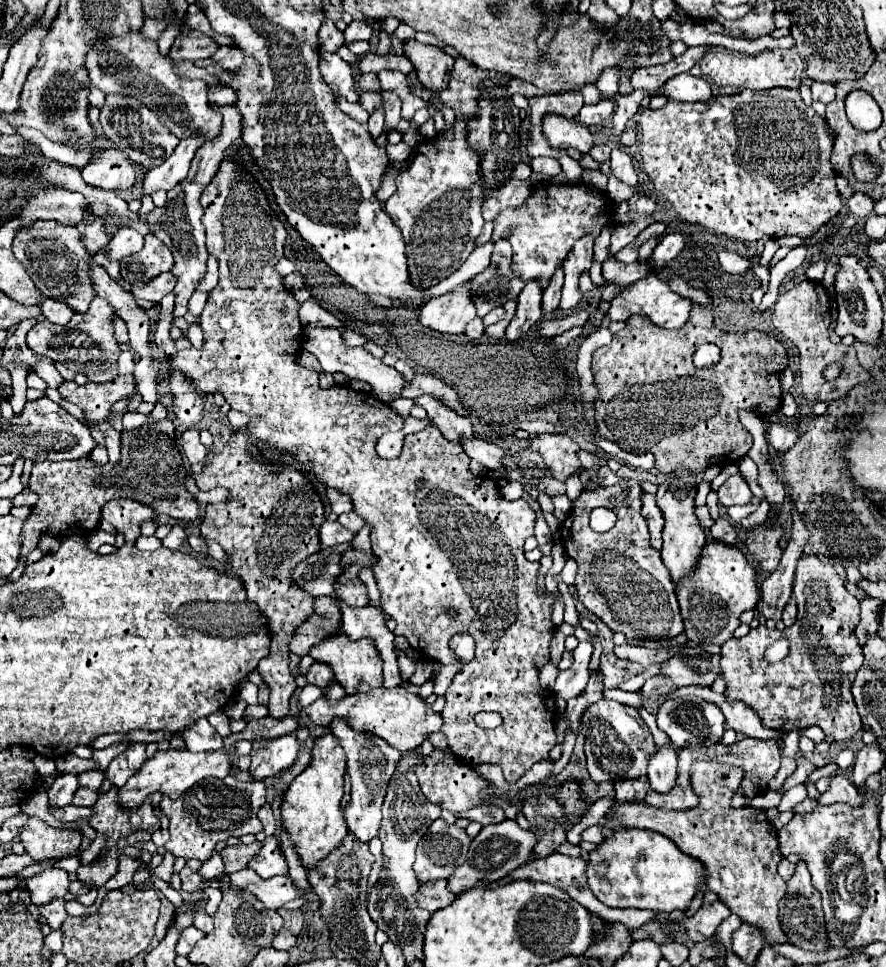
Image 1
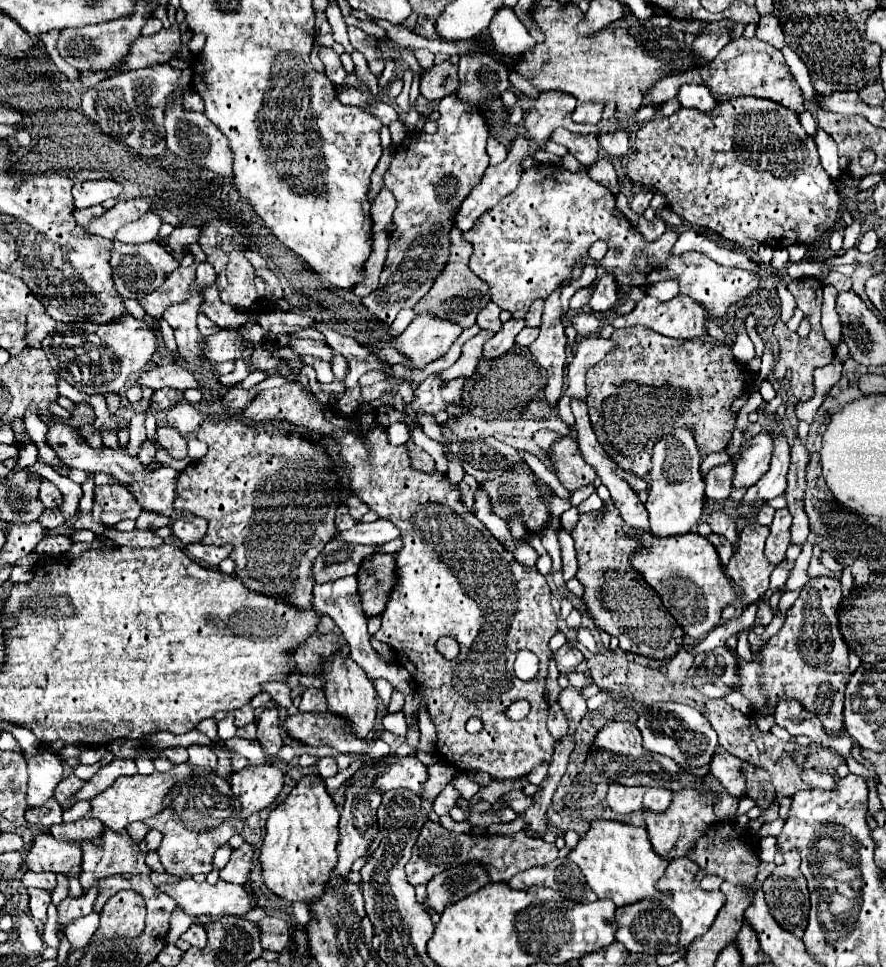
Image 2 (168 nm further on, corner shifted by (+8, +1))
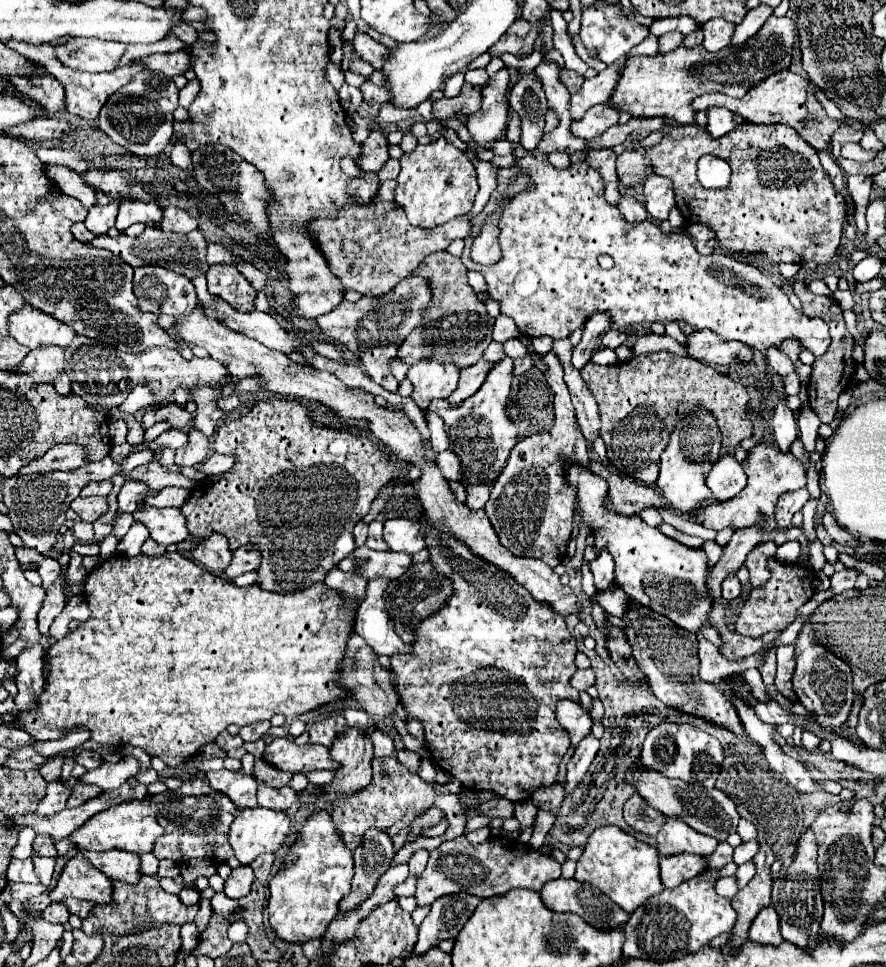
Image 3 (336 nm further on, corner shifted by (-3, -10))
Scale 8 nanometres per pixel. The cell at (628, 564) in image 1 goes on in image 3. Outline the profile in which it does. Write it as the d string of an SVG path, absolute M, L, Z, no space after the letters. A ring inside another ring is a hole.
M630 600L630 604L628 604L622 620L626 624L622 630L626 634L628 644L632 646L632 656L636 660L636 664L640 666L640 670L646 674L646 680L650 684L650 690L656 694L656 698L660 698L664 704L668 704L672 708L682 708L682 712L696 714L696 716L704 716L708 720L714 720L716 724L724 724L728 728L734 728L734 732L738 732L738 734L744 734L734 704L724 694L720 694L720 690L716 690L714 684L702 682L696 676L696 672L698 672L698 638L696 638L696 634L686 632L684 628L676 626L672 620L660 616L652 608L646 608L646 606L642 606L642 604L634 602L634 600Z

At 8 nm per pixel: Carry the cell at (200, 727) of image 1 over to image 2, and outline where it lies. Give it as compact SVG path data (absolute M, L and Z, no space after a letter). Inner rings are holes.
M191 745L187 751L189 751L189 763L191 763L191 765L209 767L209 769L217 769L217 755L213 753L213 747Z

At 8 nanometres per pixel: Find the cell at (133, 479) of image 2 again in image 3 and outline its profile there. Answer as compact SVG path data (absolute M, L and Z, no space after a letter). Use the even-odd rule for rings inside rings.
M144 504L142 508L136 508L134 520L142 522L150 530L150 538L154 538L162 546L178 544L188 538L186 520L180 508L156 508Z

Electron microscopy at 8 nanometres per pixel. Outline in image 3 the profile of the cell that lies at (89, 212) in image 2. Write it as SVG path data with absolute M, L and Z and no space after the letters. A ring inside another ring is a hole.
M83 222L74 224L71 228L74 237L82 243L90 243L97 235L88 231Z

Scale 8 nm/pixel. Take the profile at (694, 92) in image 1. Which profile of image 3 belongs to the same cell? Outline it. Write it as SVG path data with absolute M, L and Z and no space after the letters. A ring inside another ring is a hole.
M712 106L706 110L708 114L708 126L706 130L714 136L714 138L720 138L724 134L728 134L736 124L744 122L742 116L736 116L734 112L726 110L726 108L718 108L718 106Z

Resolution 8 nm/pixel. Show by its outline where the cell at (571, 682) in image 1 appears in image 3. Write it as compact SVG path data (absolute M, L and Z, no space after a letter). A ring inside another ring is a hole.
M586 734L580 744L576 746L576 752L572 756L572 760L568 762L568 776L566 776L566 784L568 784L568 792L572 788L576 788L576 784L584 778L588 766L592 764L596 752L598 752L598 744L600 740L594 738L592 734Z

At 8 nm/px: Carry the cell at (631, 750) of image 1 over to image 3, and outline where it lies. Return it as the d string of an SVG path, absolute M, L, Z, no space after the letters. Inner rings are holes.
M636 758L636 762L624 772L624 784L634 786L636 792L640 796L644 796L644 800L648 804L652 804L652 808L660 810L664 816L680 816L696 832L710 834L716 840L726 840L726 836L730 832L736 832L736 826L740 820L736 804L732 802L730 796L726 796L718 788L708 790L700 784L690 784L690 782L678 780L678 778L668 778L654 768L644 768L640 764L640 758Z

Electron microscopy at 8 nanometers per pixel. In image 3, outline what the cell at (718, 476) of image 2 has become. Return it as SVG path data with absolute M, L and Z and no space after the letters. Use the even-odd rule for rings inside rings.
M724 454L712 468L706 480L708 488L712 490L714 498L718 502L726 502L742 492L746 486L746 472L744 468L734 460L734 456Z

